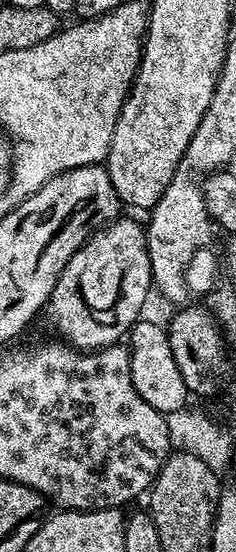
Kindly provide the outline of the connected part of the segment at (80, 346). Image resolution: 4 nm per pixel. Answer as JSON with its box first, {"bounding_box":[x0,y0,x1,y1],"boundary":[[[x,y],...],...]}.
{"bounding_box":[50,217,153,352],"boundary":[[[117,217],[101,225],[104,227],[100,231],[97,229],[87,242],[74,252],[74,256],[60,273],[60,279],[56,282],[52,293],[50,311],[52,310],[52,322],[56,325],[57,332],[60,333],[57,335],[69,346],[75,346],[78,350],[95,352],[101,346],[119,343],[139,319],[142,302],[148,292],[153,289],[145,227],[141,223],[139,226],[132,218],[124,217]]]}

